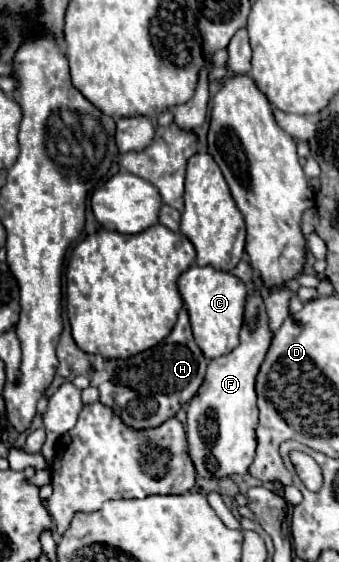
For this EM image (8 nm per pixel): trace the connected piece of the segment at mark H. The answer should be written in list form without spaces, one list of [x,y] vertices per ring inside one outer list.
[[[182,308],[172,332],[154,348],[148,348],[126,360],[106,360],[102,370],[94,370],[90,384],[100,390],[100,402],[112,408],[128,428],[148,430],[158,428],[168,418],[176,416],[184,402],[188,402],[200,388],[206,372],[206,358],[194,342],[188,314]]]

